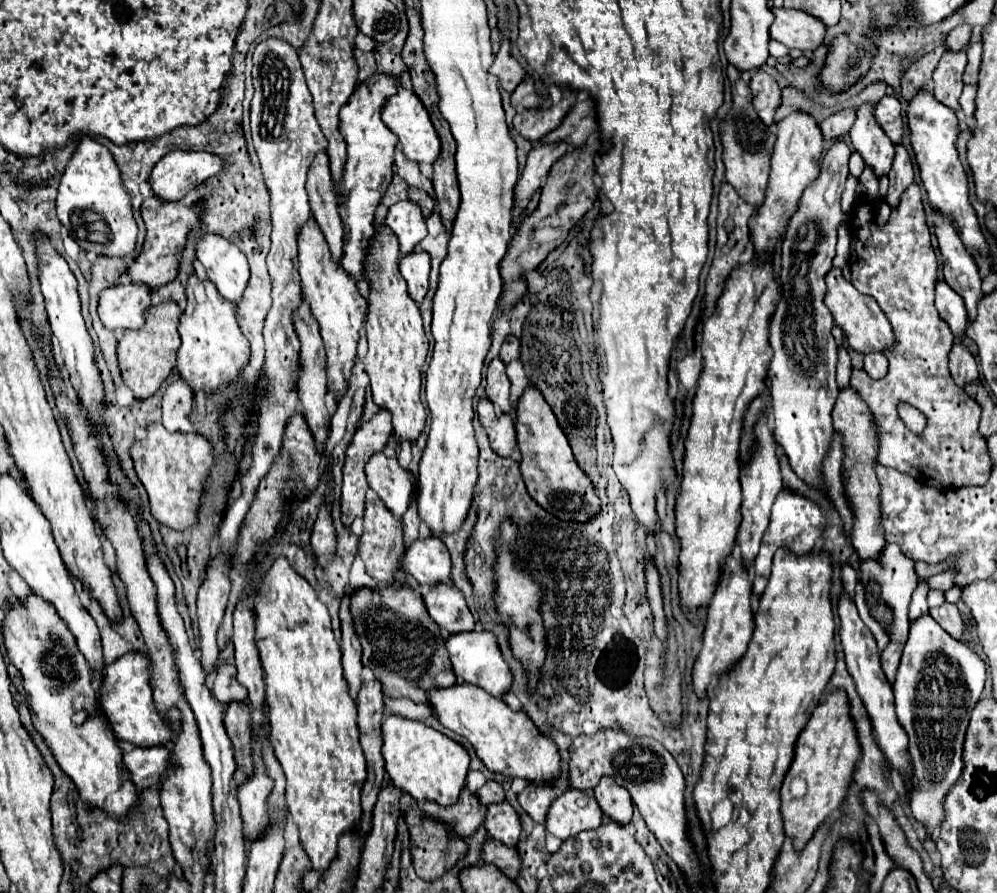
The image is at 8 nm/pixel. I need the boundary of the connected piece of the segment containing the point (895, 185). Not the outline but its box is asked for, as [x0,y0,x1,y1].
[886,144,914,208]

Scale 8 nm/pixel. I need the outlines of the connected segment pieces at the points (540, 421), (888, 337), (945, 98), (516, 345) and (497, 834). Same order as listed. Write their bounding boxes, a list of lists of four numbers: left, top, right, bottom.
[[516,386,600,522],[824,268,896,354],[934,50,966,112],[500,336,520,364],[484,802,522,846]]

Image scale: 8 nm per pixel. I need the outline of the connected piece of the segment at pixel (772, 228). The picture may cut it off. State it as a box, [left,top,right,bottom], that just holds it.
[750,110,826,260]

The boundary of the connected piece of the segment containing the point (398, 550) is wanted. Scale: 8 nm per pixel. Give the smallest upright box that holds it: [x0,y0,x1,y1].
[358,500,404,584]

